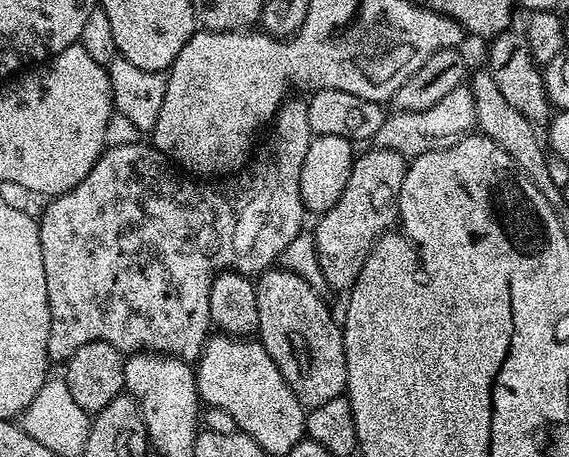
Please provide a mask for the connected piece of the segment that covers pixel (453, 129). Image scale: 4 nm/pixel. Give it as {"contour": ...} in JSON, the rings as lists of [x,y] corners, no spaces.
{"contour":[[[464,84],[453,88],[449,96],[437,100],[433,108],[425,108],[421,112],[401,110],[388,113],[381,128],[377,128],[373,142],[378,149],[392,150],[412,159],[425,152],[449,148],[452,142],[472,133],[474,126],[475,98],[471,94],[470,85]]]}

